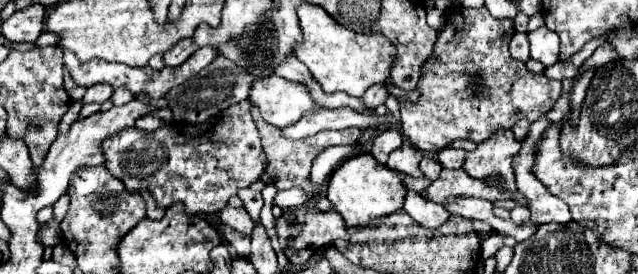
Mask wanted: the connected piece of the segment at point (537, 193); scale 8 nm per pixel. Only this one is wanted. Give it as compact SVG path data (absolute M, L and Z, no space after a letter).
M539 118L537 122L531 124L529 138L523 142L523 148L517 154L515 162L515 184L517 190L527 198L527 208L531 210L531 218L537 224L547 224L547 222L559 222L559 224L569 224L571 212L569 206L557 196L553 196L545 184L541 184L535 174L531 172L533 166L533 154L529 154L529 146L537 138L541 138L541 130L545 130L545 124L549 124L547 118Z

